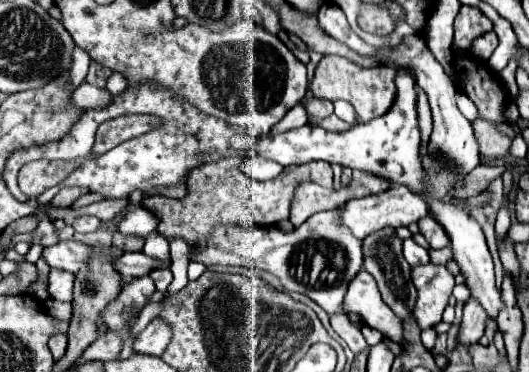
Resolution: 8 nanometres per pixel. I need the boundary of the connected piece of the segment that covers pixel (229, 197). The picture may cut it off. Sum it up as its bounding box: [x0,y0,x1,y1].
[142,156,332,248]

